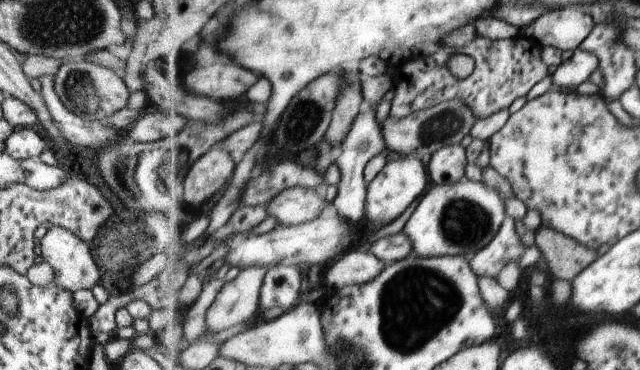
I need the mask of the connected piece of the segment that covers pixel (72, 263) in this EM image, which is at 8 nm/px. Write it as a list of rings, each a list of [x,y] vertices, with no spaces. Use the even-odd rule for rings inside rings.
[[[53,225],[48,230],[43,230],[37,235],[36,243],[40,246],[43,261],[45,261],[54,274],[53,282],[60,289],[75,292],[77,289],[89,289],[99,284],[99,272],[91,257],[89,244],[78,238],[66,228]]]

